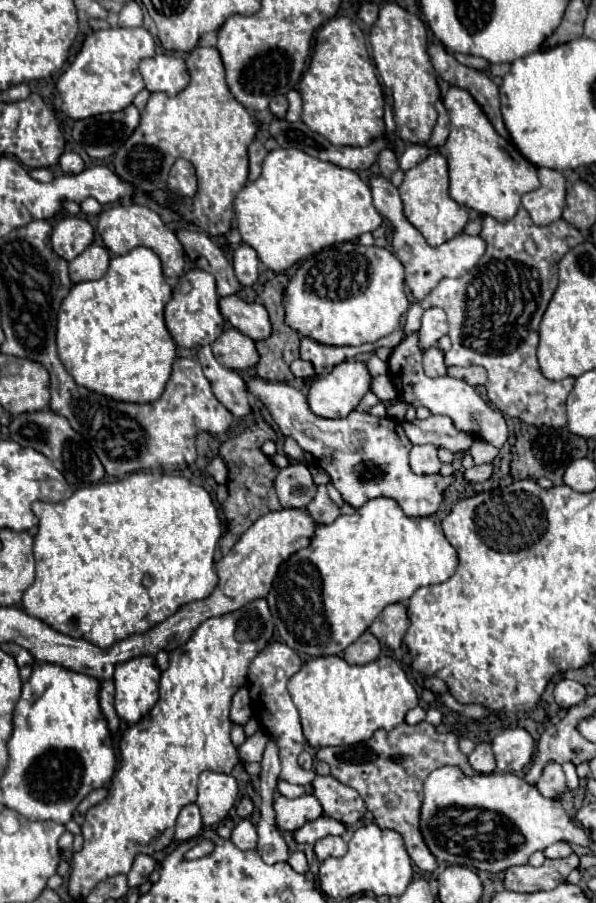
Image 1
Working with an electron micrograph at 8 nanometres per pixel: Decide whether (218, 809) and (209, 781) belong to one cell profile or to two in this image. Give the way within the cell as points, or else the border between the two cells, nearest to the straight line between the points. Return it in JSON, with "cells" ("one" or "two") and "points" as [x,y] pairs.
{"cells":"one","points":[[213,789]]}

